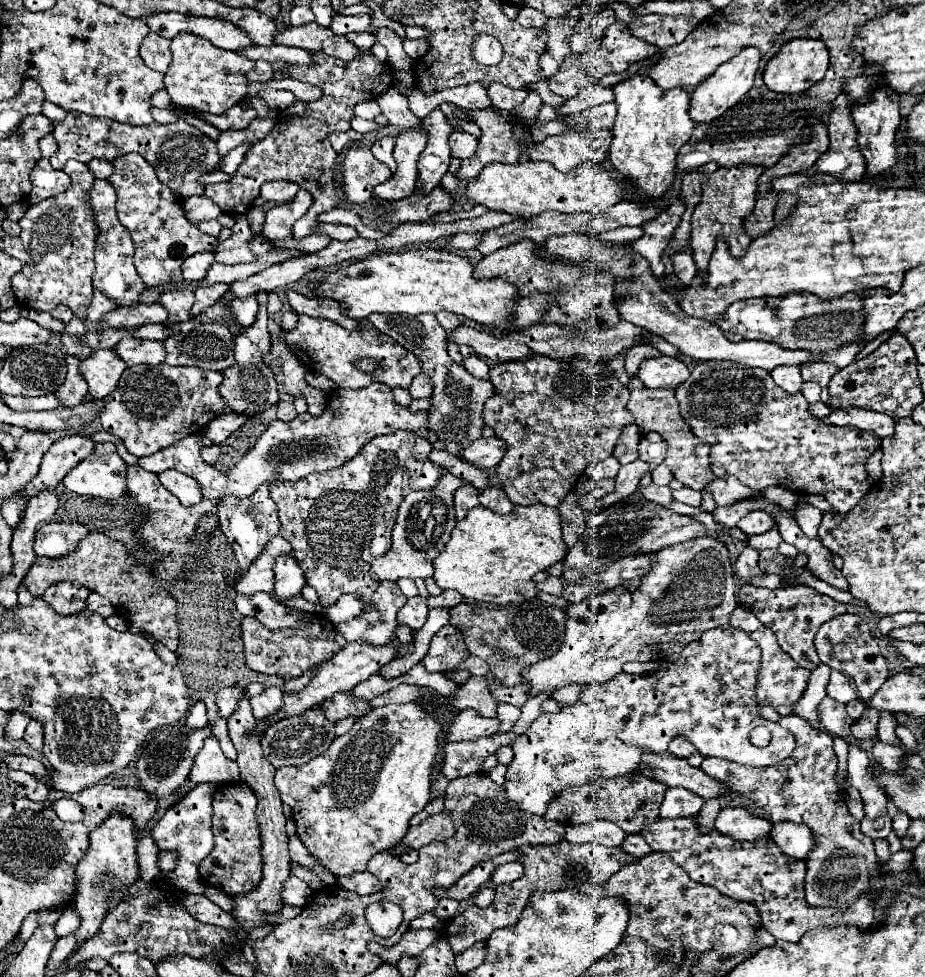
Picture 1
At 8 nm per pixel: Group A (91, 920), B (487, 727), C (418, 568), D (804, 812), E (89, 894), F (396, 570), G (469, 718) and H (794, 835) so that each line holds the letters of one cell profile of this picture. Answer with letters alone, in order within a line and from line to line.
A E
B G
C F
D
H

